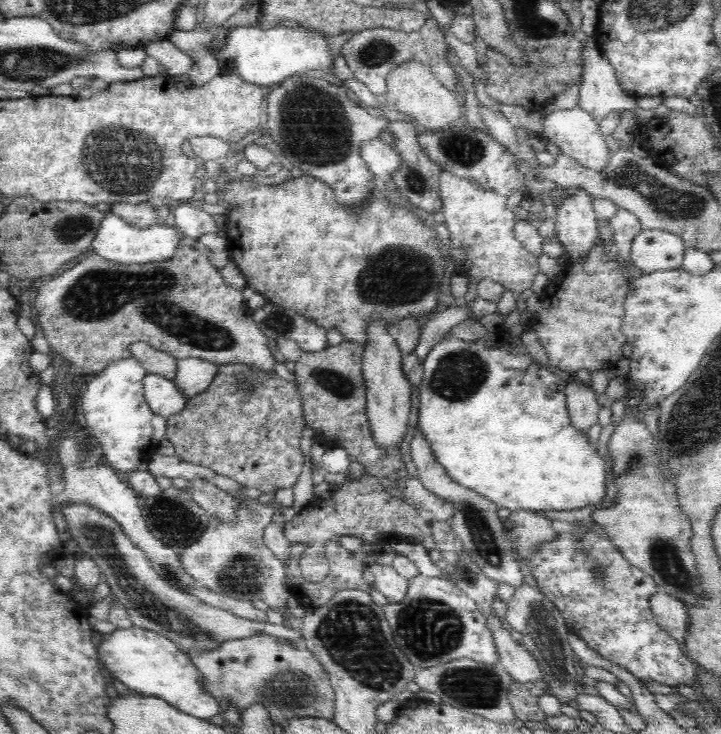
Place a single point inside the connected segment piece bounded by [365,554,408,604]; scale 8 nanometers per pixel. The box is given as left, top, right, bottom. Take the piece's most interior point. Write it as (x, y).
(394, 587)

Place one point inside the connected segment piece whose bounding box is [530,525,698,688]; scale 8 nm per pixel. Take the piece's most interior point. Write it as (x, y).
(603, 599)

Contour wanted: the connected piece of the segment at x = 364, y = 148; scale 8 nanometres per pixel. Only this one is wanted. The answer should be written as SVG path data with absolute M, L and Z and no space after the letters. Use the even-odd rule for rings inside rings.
M379 137L362 142L360 158L378 179L391 176L400 168L400 155L391 146L384 144Z

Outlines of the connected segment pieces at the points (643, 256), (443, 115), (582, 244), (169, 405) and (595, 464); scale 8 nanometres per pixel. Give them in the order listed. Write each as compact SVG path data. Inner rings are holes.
M659 228L642 229L631 241L631 264L638 266L644 274L680 267L688 246L676 234Z
M409 60L392 69L386 77L387 91L384 104L390 110L405 112L414 118L417 125L429 132L446 128L463 116L463 102L446 84L441 83L429 66Z
M576 190L556 208L554 223L558 240L567 250L567 263L583 259L593 246L602 244L599 221L590 196L586 190Z
M147 374L143 380L143 387L148 406L164 418L180 412L190 399L182 390L179 390L174 379L158 374Z
M444 337L423 362L423 379L418 387L418 431L430 443L445 473L454 482L475 490L512 513L522 509L594 508L594 504L602 504L606 494L604 459L592 449L587 433L572 427L566 410L566 381L562 382L546 368L530 372L530 366L538 366L530 356L510 354L498 348L496 352L486 352L486 346L478 346L474 341Z

